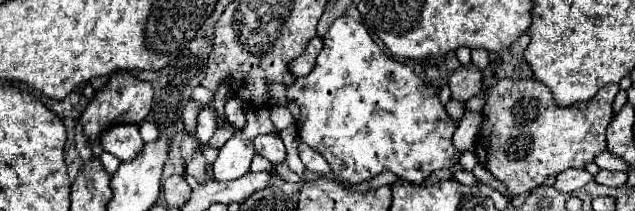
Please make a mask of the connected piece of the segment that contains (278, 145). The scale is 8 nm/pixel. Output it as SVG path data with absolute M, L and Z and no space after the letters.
M261 134L259 138L253 138L255 152L267 158L271 164L281 164L287 158L287 150L283 140L277 134Z

